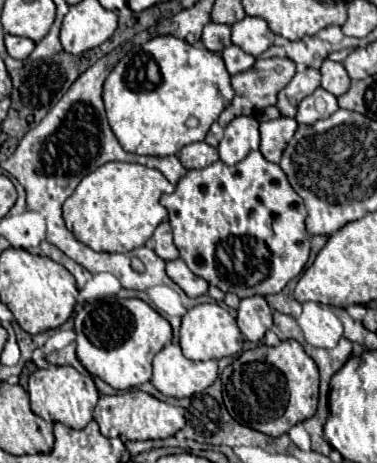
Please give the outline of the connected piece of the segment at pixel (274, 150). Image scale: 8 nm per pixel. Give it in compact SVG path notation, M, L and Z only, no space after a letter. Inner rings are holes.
M280 117L274 121L264 121L260 125L260 135L262 135L262 143L260 143L260 153L272 161L278 163L282 157L282 151L286 149L288 141L294 137L298 123L290 117Z

